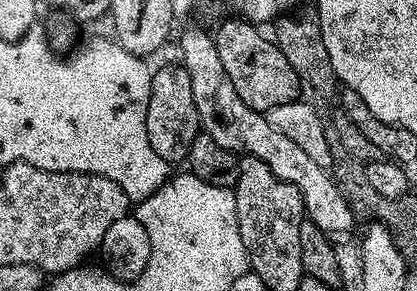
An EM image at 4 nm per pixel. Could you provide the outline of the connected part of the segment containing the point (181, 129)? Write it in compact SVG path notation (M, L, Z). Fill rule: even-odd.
M183 65L176 67L156 67L152 73L150 101L146 109L146 133L154 153L170 165L183 164L188 158L188 150L202 128L198 109L194 105L194 89L190 89L190 77Z

